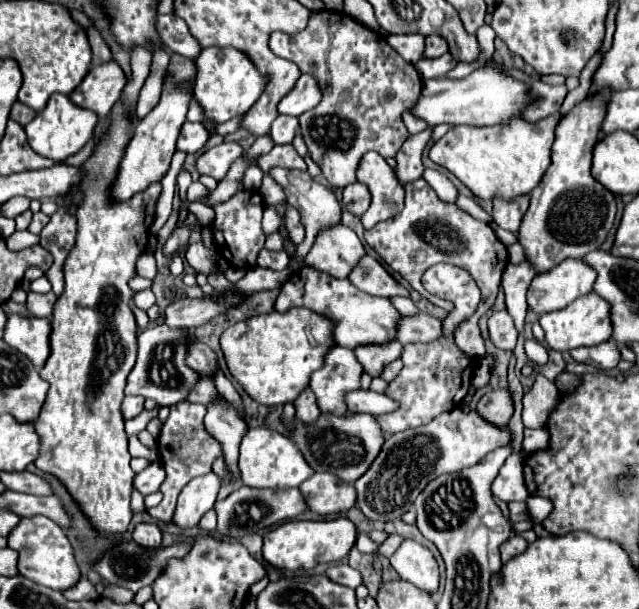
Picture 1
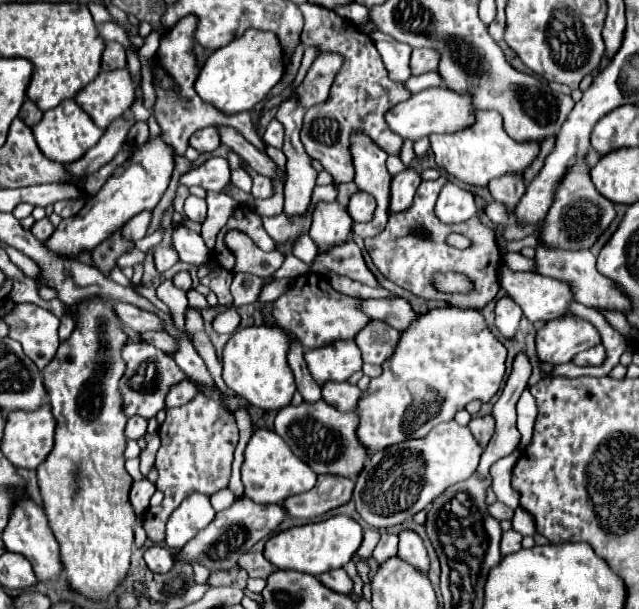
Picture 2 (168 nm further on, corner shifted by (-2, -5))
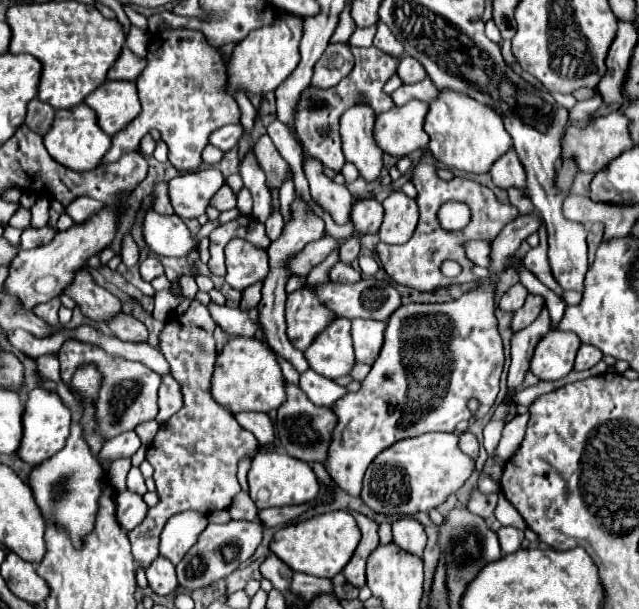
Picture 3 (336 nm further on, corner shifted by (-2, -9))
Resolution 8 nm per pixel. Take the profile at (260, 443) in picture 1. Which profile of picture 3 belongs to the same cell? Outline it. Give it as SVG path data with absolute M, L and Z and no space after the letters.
M259 451L251 463L247 481L249 481L249 495L259 509L309 503L319 493L319 483L317 483L313 469L307 463L303 463L291 455L285 455L285 453L281 455L281 453Z

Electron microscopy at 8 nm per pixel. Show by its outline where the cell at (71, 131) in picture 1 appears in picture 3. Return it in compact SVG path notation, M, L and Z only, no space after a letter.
M81 103L71 109L59 109L55 113L51 129L43 135L43 145L49 151L49 155L67 169L89 171L95 169L101 163L101 157L109 151L111 137L99 129L95 113L85 103Z

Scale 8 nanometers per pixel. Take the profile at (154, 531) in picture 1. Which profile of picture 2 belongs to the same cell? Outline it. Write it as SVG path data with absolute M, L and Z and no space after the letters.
M161 545L149 547L145 551L145 561L147 561L147 567L153 573L167 573L173 567L173 555L171 555L171 551L165 549L165 547L161 547Z

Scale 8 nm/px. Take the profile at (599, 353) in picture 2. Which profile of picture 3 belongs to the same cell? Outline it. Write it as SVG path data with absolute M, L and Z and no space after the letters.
M581 345L577 359L575 359L575 369L583 371L583 369L591 369L593 365L597 365L603 359L603 353L599 353L599 349L591 347L591 345Z

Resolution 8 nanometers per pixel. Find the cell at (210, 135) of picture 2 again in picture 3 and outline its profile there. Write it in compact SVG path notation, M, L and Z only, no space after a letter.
M225 125L223 129L217 129L209 135L209 145L221 149L221 151L229 151L237 145L239 137L243 135L243 127L241 125Z

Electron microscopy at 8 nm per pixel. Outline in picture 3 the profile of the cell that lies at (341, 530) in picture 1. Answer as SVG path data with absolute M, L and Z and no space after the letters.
M331 511L279 529L269 549L293 571L315 575L315 577L335 577L349 563L359 541L361 541L361 533L353 515L347 511Z

